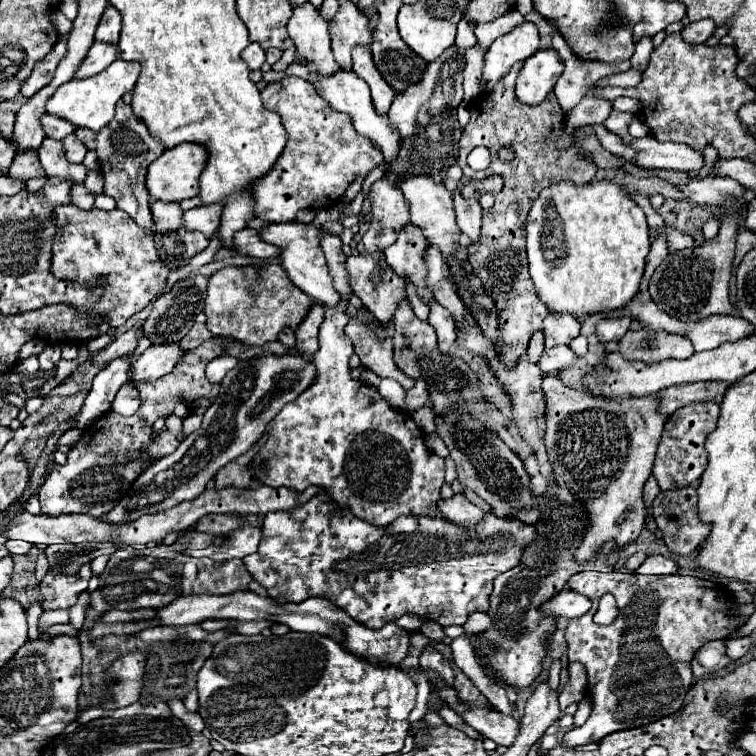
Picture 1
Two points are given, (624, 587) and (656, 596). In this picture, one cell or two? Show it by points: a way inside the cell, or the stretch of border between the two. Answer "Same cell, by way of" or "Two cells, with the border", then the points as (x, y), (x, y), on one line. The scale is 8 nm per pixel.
Same cell, by way of (639, 593)

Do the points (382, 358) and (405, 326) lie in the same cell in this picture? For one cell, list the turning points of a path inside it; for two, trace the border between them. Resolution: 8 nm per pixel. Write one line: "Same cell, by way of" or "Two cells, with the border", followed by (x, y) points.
Two cells, with the border (393, 338), (393, 356), (396, 365), (403, 372), (405, 372), (405, 374), (408, 375), (408, 377), (411, 377), (412, 379), (416, 380)

